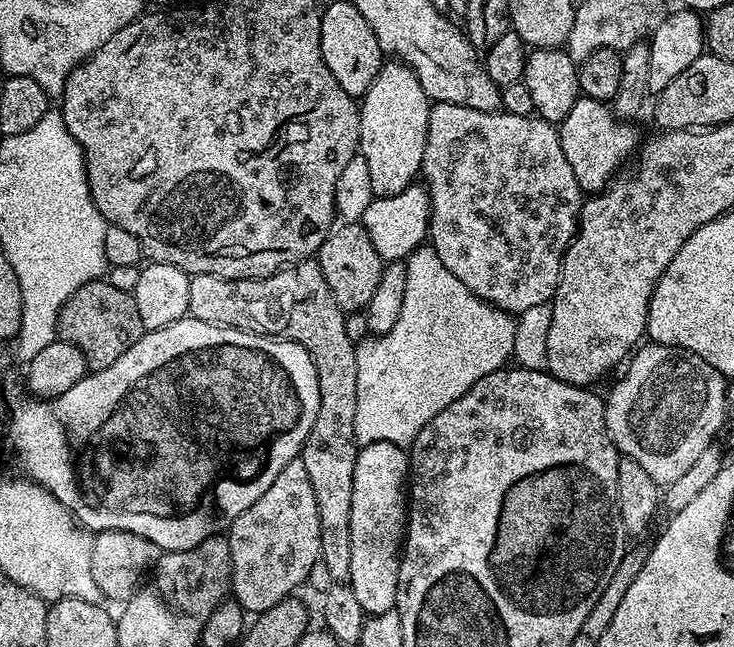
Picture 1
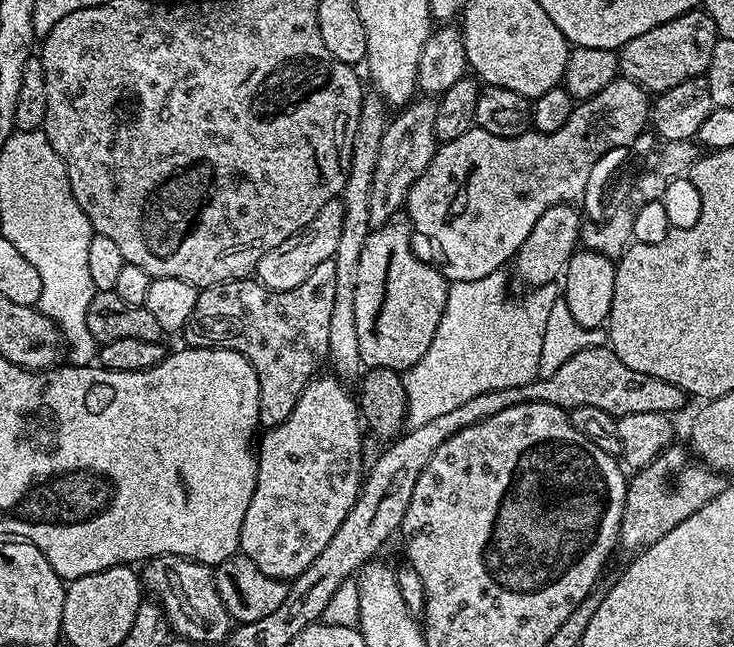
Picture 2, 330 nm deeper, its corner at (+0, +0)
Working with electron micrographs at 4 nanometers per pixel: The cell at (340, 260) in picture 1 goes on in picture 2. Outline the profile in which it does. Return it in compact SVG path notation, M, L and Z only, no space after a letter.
M407 211L395 212L382 226L369 231L358 258L354 286L354 327L358 329L361 365L388 367L401 374L408 371L430 350L434 330L446 310L449 281L439 267L431 268L412 249L414 229Z

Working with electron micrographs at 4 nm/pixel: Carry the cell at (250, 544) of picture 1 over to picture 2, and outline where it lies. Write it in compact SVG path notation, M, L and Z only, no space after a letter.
M327 374L328 376L324 375L317 375L308 383L306 390L302 390L298 402L294 406L294 410L290 410L290 418L286 418L286 422L267 429L263 433L264 437L262 437L263 435L259 437L258 455L256 457L256 485L254 486L254 494L250 498L250 506L246 506L246 518L242 522L240 552L246 558L250 558L250 562L254 562L254 566L258 566L258 570L262 570L262 574L270 574L270 578L278 578L285 582L295 580L298 574L302 574L302 570L306 570L306 566L310 566L310 562L314 562L314 558L318 558L318 554L322 554L322 550L326 550L330 538L334 538L338 526L342 526L346 514L350 514L350 510L358 498L362 483L362 471L366 466L363 457L364 440L362 439L362 435L360 436L362 417L357 397L353 393L352 396L348 393L349 385L345 381L332 374Z

